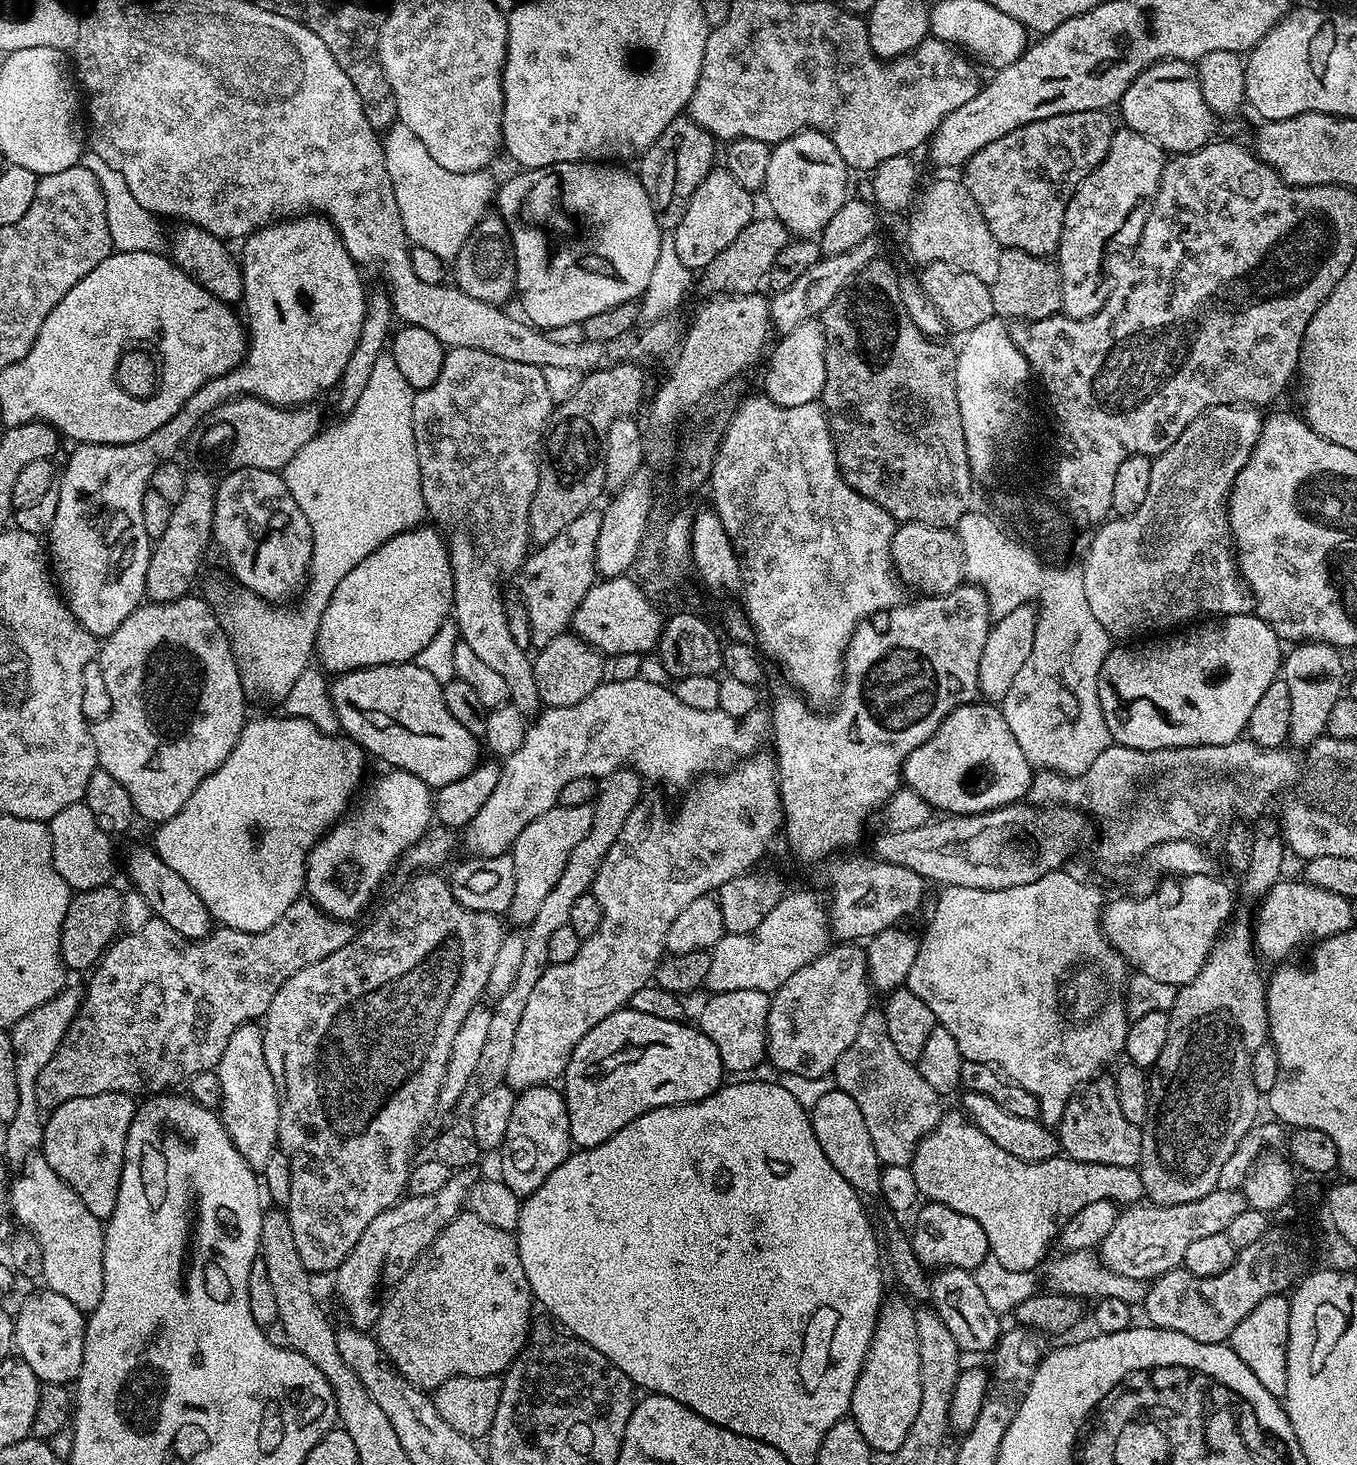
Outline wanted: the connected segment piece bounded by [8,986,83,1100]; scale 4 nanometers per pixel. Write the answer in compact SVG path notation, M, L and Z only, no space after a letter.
M66 986L50 1002L20 1019L10 1030L9 1049L14 1058L15 1081L18 1087L19 1100L37 1100L37 1078L43 1067L50 1062L50 1058L57 1052L62 1038L68 1032L73 1018L82 1010L83 991Z

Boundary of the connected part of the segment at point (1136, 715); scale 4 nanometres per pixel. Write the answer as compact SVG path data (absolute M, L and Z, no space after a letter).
M1255 614L1221 616L1211 622L1204 622L1199 626L1192 626L1187 630L1180 630L1175 634L1165 636L1168 636L1165 640L1152 638L1149 639L1152 640L1149 644L1136 644L1133 648L1113 647L1109 651L1108 657L1102 662L1102 670L1098 674L1096 685L1098 686L1098 702L1102 714L1106 718L1109 737L1115 743L1143 752L1157 752L1167 748L1194 748L1196 746L1222 746L1223 744L1237 743L1245 735L1250 713L1254 710L1254 705L1258 703L1258 698L1262 698L1262 694L1266 694L1266 686L1270 686L1276 681L1278 673L1281 671L1282 648L1280 652L1280 647L1282 647L1282 641L1280 637L1268 629L1268 624L1264 619Z

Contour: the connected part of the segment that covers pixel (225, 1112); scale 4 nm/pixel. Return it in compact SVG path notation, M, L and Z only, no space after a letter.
M249 1022L230 1034L230 1042L214 1069L220 1083L218 1115L234 1142L238 1154L254 1170L266 1166L270 1154L277 1151L280 1139L280 1093L266 1066L264 1033L261 1025Z

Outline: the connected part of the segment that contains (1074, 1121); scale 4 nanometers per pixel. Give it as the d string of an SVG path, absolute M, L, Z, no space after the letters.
M1097 1075L1068 1101L1058 1125L1058 1139L1063 1155L1087 1164L1136 1168L1142 1154L1141 1129L1126 1122L1122 1106L1118 1106L1116 1081L1111 1075Z

